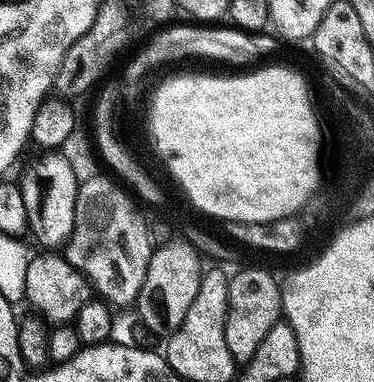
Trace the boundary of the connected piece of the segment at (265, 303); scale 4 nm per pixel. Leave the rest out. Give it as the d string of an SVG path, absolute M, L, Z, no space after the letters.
M240 269L231 274L228 283L228 314L226 315L226 347L237 363L246 363L258 351L258 343L266 339L270 327L281 324L284 304L280 298L282 288L279 280L275 281L264 269Z

